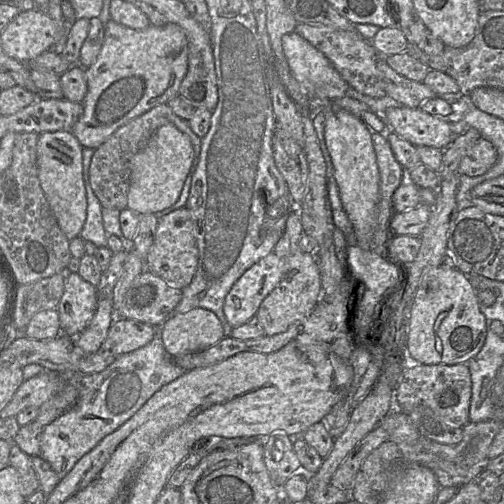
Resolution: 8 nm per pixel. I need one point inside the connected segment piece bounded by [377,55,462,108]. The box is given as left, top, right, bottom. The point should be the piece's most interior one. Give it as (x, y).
(409, 93)

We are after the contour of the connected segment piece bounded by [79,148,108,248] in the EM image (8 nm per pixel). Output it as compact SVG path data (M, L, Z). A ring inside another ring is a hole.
M83 148L82 151L83 180L87 198L87 214L79 237L83 241L90 241L94 243L97 248L100 248L107 247L108 234L103 226L102 206L89 181L89 168L94 151L95 149L92 148Z

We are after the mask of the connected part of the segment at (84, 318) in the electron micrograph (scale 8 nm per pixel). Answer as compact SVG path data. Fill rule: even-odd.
M66 272L64 292L57 310L61 334L75 338L92 320L97 307L97 290L78 272Z

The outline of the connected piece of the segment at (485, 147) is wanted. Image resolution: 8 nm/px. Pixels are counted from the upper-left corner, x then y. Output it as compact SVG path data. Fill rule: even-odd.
M481 137L462 158L457 172L461 175L480 176L496 164L498 157L496 147Z

